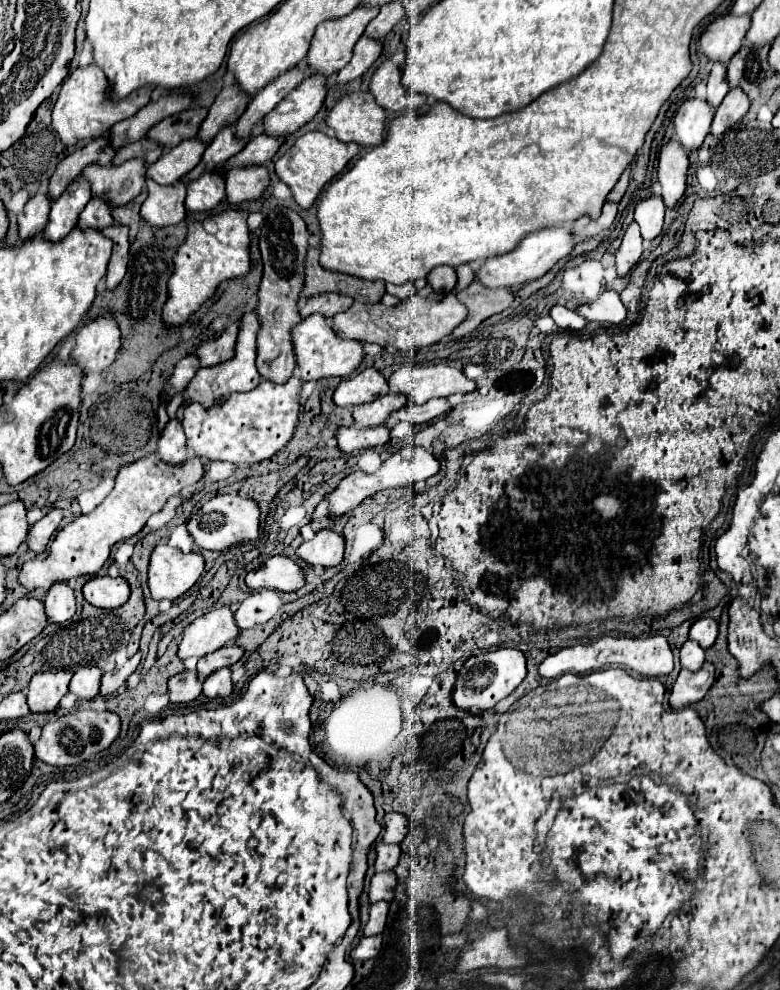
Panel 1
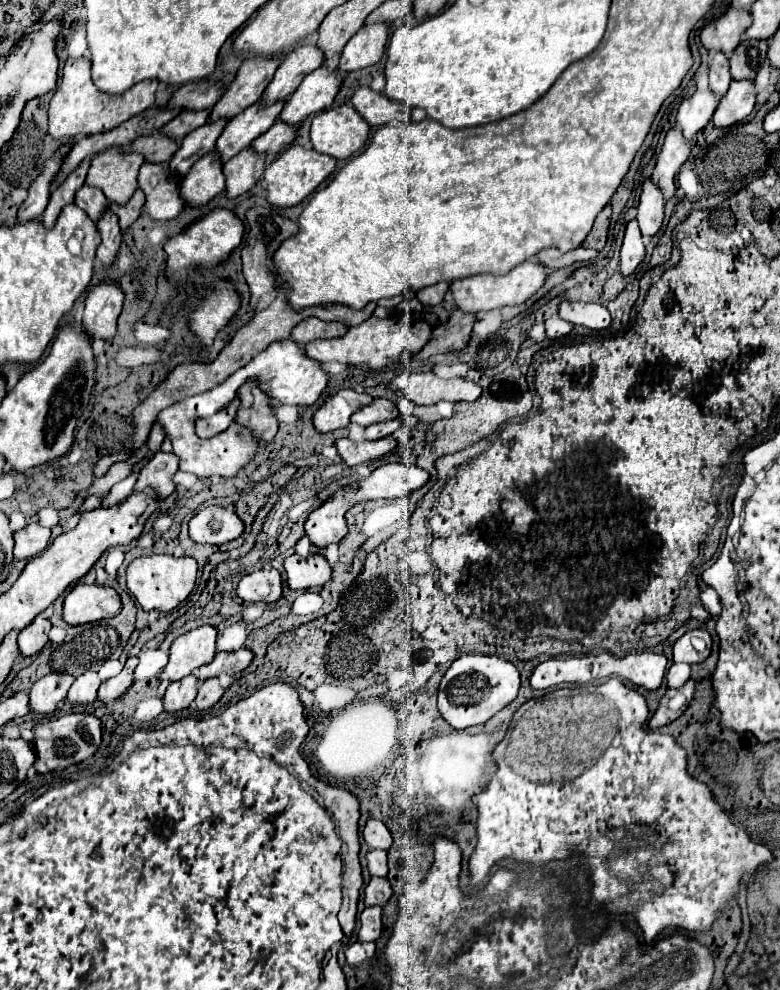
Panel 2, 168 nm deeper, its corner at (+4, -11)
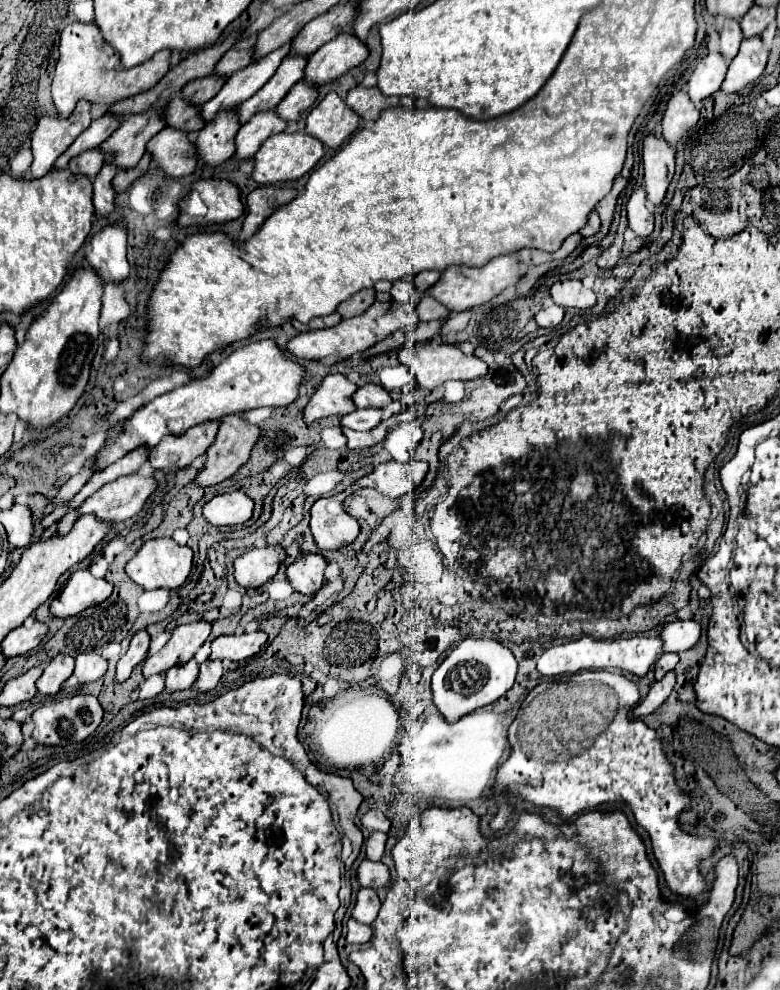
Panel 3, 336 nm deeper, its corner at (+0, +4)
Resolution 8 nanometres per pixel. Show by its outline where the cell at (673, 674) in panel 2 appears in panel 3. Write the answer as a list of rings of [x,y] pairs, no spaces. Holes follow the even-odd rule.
[[[663,653],[659,659],[657,659],[657,669],[661,669],[663,673],[669,673],[675,669],[675,665],[679,663],[679,655],[677,653]]]

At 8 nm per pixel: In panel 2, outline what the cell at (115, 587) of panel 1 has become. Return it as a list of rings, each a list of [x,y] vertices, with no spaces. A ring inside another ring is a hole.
[[[75,584],[63,602],[61,618],[69,626],[81,626],[87,622],[113,618],[121,612],[119,594],[105,586]]]

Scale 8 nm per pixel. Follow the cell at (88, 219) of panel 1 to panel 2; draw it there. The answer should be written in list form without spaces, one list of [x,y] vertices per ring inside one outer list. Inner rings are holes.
[[[83,184],[83,186],[77,190],[75,204],[77,204],[79,208],[83,208],[93,222],[97,222],[97,220],[101,218],[101,212],[109,206],[109,200],[105,198],[105,194],[103,194],[99,188],[89,188],[87,184]]]

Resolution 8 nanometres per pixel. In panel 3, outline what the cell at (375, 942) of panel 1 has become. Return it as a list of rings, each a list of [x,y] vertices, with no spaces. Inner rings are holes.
[[[349,919],[349,923],[347,923],[347,941],[349,941],[349,943],[365,945],[365,943],[371,941],[371,937],[373,937],[371,925],[357,923],[355,919]]]

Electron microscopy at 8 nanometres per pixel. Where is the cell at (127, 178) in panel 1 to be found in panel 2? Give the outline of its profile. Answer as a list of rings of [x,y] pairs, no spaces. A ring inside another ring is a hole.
[[[107,148],[91,160],[87,184],[103,190],[109,202],[125,204],[137,190],[137,172],[145,156],[139,152],[127,152],[123,148]]]

